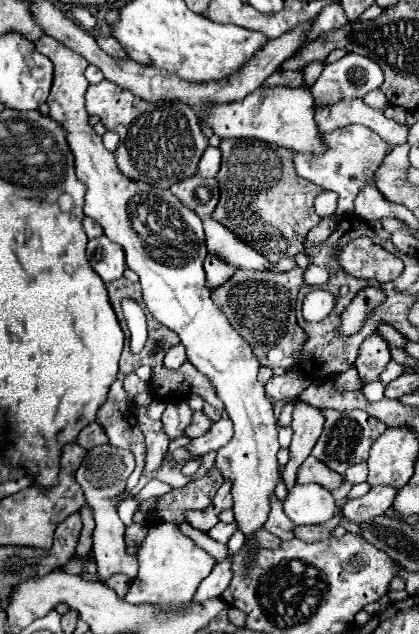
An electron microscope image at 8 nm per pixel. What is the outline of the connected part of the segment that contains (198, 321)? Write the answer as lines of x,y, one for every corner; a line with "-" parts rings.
44,35
34,45
38,53
50,57
54,63
54,83
48,95
50,117
68,131
68,145
76,157
76,175
88,189
84,215
92,217
104,229
104,235
124,249
128,269
140,279
146,307
156,321
178,333
188,361
208,377
234,423
232,441
216,451
216,467
226,481
232,481
234,517
246,537
244,545
250,549
246,555
248,567
258,551
256,531
268,521
272,495
280,483
280,465
276,459
280,449
278,425
272,403
256,379
260,363
252,347
232,329
206,289
202,263
208,249
204,245
202,219
184,207
168,189
130,181
120,173
114,153
104,149
102,137
88,125
88,113
84,109
84,95
90,85
84,77
88,61
50,35

